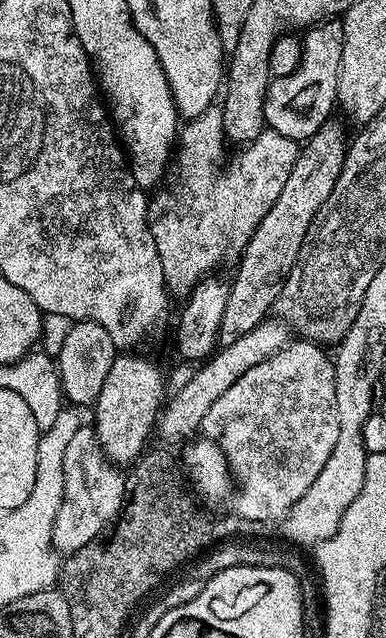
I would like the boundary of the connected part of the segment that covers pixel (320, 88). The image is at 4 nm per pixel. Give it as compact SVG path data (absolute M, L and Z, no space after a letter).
M325 21L303 32L301 63L289 76L273 78L265 98L265 124L271 130L297 141L306 141L333 114L338 100L338 77L342 65L342 41L344 24L340 21Z

